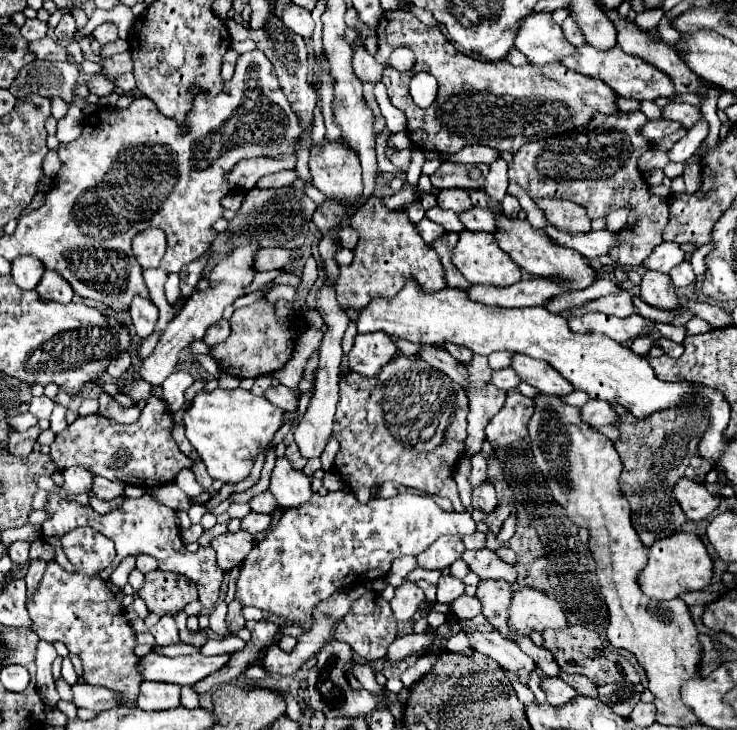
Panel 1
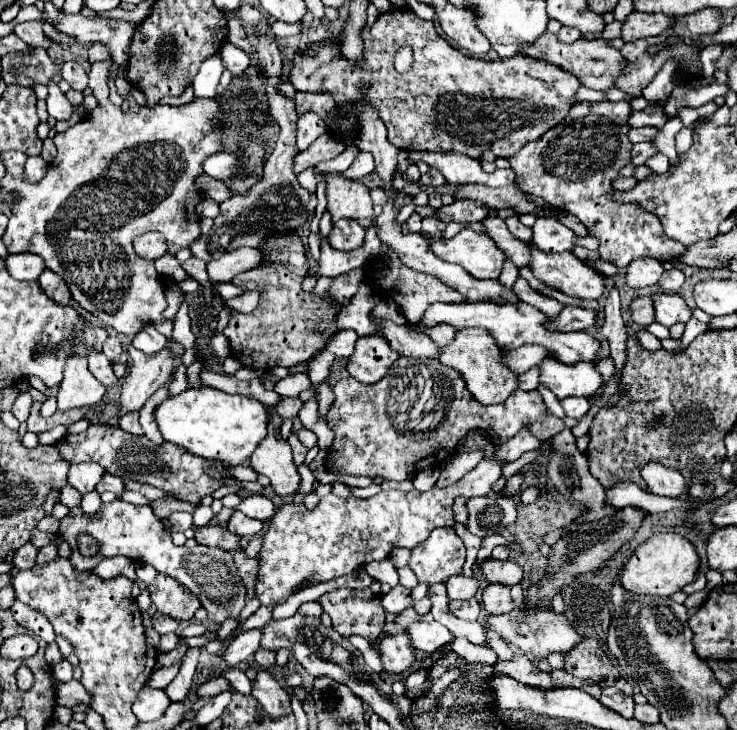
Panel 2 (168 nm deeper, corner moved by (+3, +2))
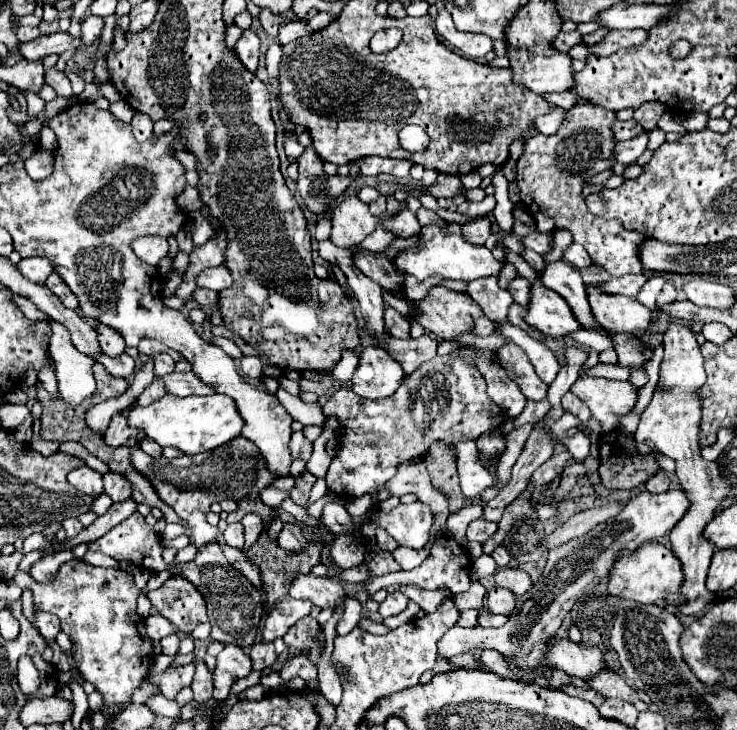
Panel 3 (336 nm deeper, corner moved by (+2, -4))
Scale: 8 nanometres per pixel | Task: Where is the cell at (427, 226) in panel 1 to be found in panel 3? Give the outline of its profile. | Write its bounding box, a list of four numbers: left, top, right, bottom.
[384,210,420,238]

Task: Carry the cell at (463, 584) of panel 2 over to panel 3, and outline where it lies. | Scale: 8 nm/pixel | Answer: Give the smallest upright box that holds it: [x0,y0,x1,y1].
[454,582,486,612]

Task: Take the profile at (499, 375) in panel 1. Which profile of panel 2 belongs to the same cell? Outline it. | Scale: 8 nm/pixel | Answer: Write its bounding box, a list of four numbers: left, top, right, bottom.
[517,368,539,390]

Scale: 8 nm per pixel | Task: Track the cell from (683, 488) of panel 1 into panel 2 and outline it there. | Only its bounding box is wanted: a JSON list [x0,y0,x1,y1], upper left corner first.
[641,462,687,498]

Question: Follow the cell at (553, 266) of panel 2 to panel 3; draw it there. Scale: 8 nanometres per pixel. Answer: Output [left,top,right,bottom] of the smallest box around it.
[588,286,652,332]

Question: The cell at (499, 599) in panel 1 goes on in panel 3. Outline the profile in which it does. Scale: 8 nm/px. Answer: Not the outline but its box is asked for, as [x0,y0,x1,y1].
[488,588,516,616]

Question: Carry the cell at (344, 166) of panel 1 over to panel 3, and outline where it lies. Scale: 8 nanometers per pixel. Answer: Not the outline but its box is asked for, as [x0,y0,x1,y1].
[330,196,376,248]

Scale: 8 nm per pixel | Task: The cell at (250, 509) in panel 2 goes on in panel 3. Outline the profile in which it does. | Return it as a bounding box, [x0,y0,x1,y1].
[242,514,262,550]

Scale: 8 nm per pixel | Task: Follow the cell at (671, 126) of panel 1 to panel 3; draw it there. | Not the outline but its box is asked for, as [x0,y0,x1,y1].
[614,132,648,164]

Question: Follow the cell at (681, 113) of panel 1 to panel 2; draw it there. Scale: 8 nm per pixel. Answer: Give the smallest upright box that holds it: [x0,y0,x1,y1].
[629,106,667,128]

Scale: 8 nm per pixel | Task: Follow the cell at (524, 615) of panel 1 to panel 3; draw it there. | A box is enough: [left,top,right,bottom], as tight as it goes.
[544,638,606,680]

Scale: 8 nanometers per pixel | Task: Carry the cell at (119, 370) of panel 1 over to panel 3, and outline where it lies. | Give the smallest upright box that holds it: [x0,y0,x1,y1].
[94,324,126,358]

